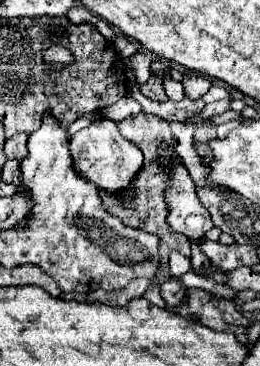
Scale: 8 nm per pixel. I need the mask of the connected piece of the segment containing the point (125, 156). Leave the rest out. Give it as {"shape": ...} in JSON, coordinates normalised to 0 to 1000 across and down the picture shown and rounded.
{"shape":[[[377,325],[331,352],[285,363],[269,385],[269,407],[285,429],[285,456],[354,500],[369,500],[377,516],[415,527],[454,527],[469,516],[492,516],[515,478],[546,456],[546,434],[554,434],[531,396],[477,380],[454,358],[454,336],[431,325]]]}

